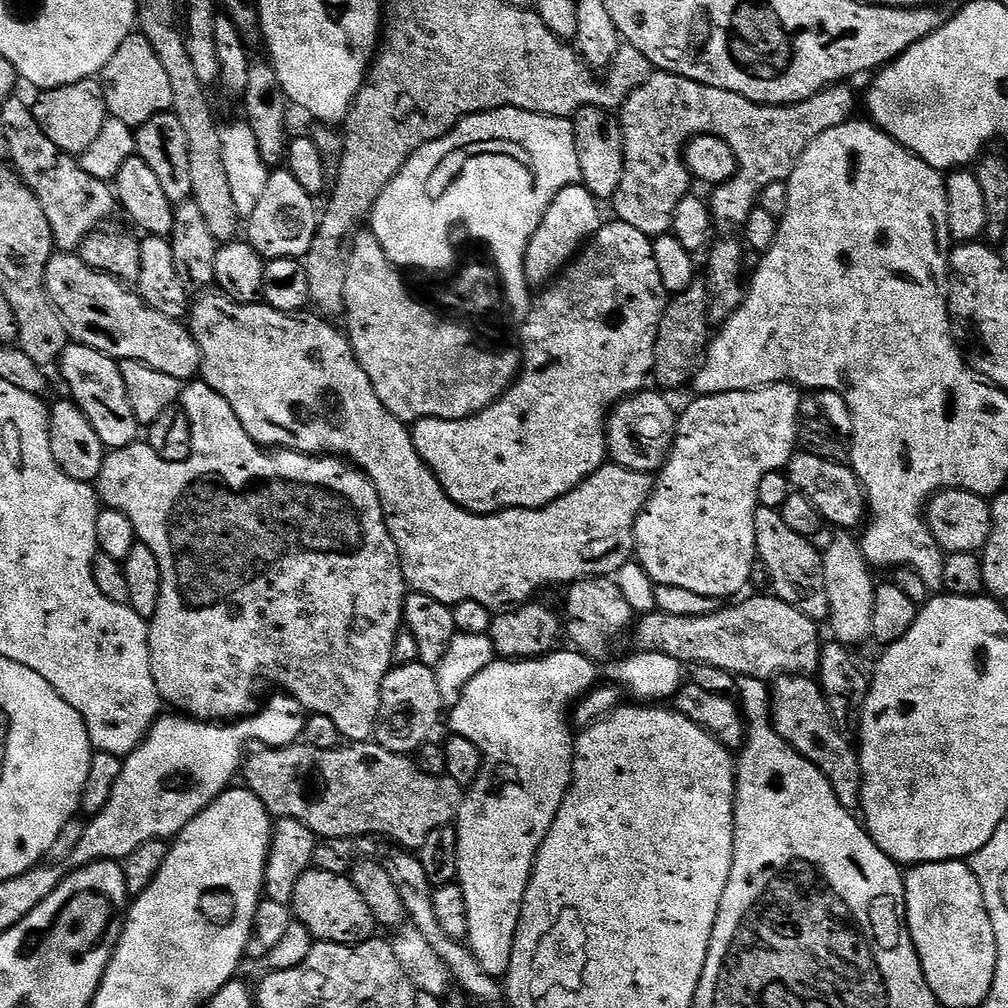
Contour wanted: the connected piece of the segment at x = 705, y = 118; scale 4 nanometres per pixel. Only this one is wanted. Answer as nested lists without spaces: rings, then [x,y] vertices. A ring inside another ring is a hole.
[[[657,71],[646,83],[638,86],[634,94],[624,103],[620,110],[621,128],[624,140],[624,166],[622,182],[612,199],[615,217],[634,226],[649,238],[667,235],[671,229],[674,210],[682,198],[689,195],[693,179],[688,175],[684,164],[683,153],[686,144],[696,136],[721,137],[726,146],[734,150],[736,174],[730,182],[719,185],[710,196],[710,207],[715,227],[743,229],[744,223],[760,202],[762,190],[787,182],[798,166],[800,156],[826,130],[844,124],[853,119],[856,112],[856,92],[851,83],[831,84],[823,88],[817,96],[812,96],[800,104],[756,104],[753,100],[742,98],[730,90],[718,90],[714,86],[699,84],[687,80],[685,76],[671,76],[668,72]]]

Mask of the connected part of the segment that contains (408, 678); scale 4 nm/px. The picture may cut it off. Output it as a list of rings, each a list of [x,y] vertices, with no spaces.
[[[396,664],[386,674],[382,682],[380,695],[380,723],[376,726],[375,743],[381,744],[386,750],[401,754],[415,753],[417,748],[429,743],[433,739],[432,731],[440,724],[440,715],[445,715],[446,709],[442,702],[442,694],[438,694],[438,678],[436,670],[425,664]]]

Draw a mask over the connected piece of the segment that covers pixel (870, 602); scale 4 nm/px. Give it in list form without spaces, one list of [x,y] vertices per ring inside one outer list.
[[[836,534],[836,537],[825,547],[822,552],[824,558],[824,589],[828,595],[828,620],[832,624],[832,632],[835,643],[845,646],[860,644],[872,635],[872,623],[874,622],[874,594],[877,581],[872,580],[874,575],[868,559],[860,549],[860,540],[852,537],[852,534]]]

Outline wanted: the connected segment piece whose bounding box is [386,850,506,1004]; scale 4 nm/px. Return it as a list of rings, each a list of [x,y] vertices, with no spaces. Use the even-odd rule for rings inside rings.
[[[396,850],[396,853],[386,860],[386,867],[390,879],[394,881],[394,886],[402,898],[407,923],[416,928],[418,934],[422,934],[422,938],[426,938],[430,950],[436,951],[438,958],[442,958],[442,962],[446,962],[446,970],[450,970],[453,985],[473,1001],[481,1000],[484,1004],[496,1004],[500,1000],[501,1003],[506,996],[505,985],[497,977],[486,974],[486,970],[482,970],[482,962],[478,962],[478,958],[474,958],[472,949],[468,947],[467,943],[450,938],[442,931],[438,918],[434,918],[434,889],[430,878],[426,878],[426,870],[422,870],[419,855],[408,850]]]

